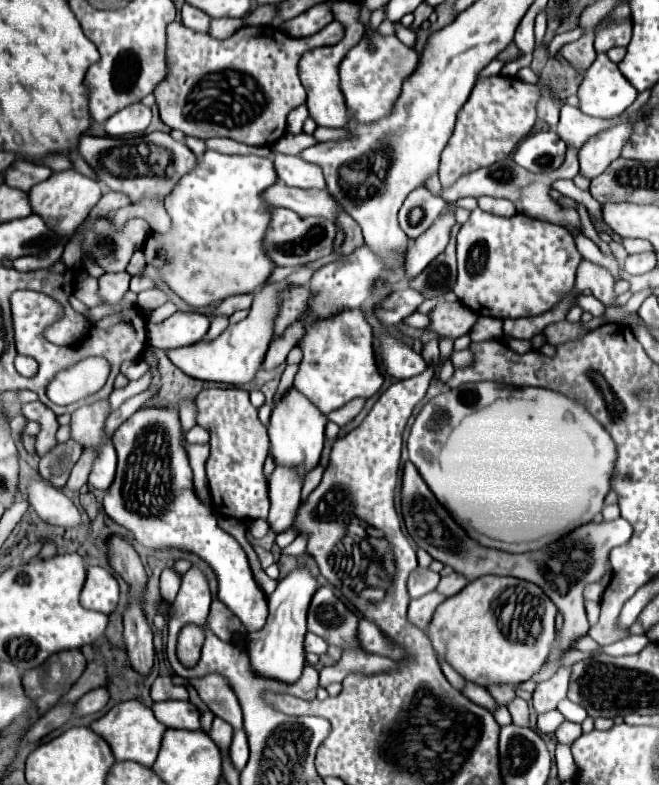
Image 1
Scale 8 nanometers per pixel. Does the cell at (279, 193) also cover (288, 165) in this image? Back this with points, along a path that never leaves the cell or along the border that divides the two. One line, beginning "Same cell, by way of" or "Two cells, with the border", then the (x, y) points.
Two cells, with the border (278, 181), (281, 181), (282, 183), (284, 183), (284, 185), (287, 185), (288, 187), (297, 187), (300, 189), (327, 189)

